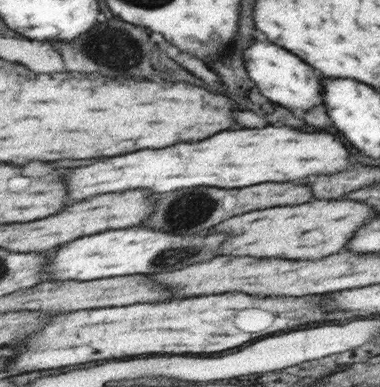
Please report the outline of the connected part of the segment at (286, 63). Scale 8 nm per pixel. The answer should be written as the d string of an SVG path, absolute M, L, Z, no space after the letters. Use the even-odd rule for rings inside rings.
M253 43L245 50L245 63L249 77L255 79L259 91L273 103L279 103L287 109L303 109L303 111L324 103L325 89L321 85L321 75L287 49L281 49L273 43Z

